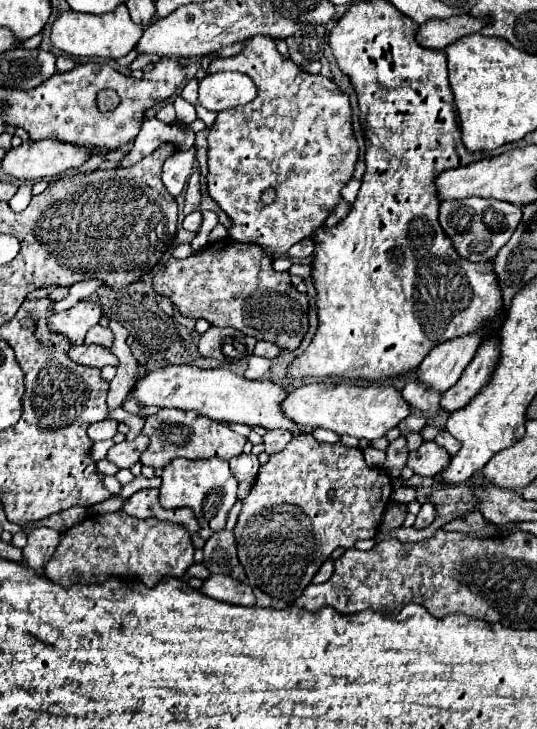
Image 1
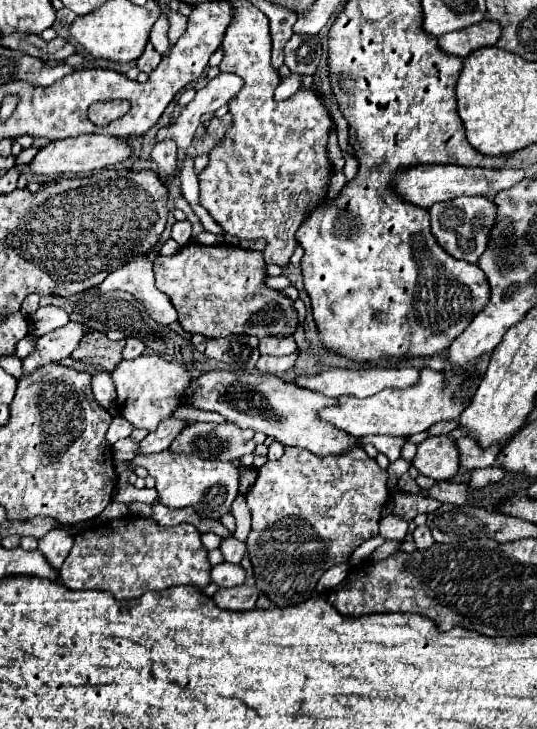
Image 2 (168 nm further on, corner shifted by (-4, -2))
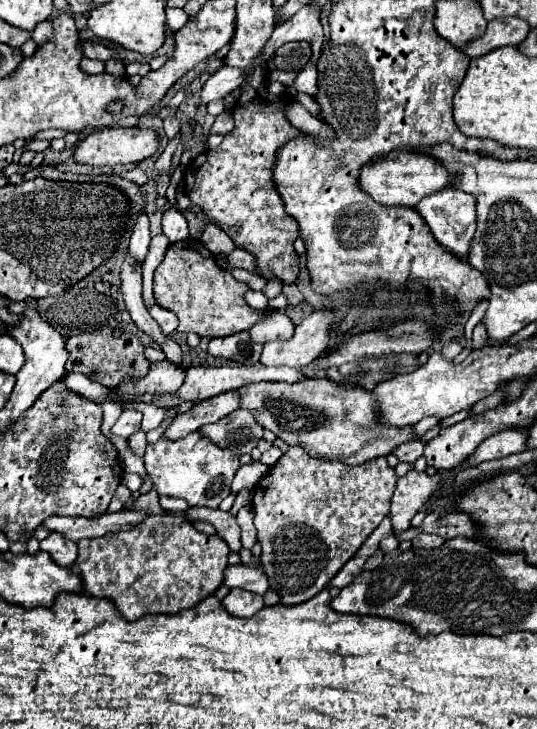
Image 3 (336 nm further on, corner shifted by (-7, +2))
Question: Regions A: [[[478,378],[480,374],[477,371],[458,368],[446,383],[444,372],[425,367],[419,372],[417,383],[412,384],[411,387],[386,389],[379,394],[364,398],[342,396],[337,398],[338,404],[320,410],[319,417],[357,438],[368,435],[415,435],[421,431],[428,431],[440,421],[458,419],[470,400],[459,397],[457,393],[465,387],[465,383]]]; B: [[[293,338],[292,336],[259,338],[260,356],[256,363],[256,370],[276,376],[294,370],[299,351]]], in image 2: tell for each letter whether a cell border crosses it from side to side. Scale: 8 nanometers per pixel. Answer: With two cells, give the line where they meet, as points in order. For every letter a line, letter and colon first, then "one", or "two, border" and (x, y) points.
A: one
B: two, border (296, 352), (284, 355), (260, 354)

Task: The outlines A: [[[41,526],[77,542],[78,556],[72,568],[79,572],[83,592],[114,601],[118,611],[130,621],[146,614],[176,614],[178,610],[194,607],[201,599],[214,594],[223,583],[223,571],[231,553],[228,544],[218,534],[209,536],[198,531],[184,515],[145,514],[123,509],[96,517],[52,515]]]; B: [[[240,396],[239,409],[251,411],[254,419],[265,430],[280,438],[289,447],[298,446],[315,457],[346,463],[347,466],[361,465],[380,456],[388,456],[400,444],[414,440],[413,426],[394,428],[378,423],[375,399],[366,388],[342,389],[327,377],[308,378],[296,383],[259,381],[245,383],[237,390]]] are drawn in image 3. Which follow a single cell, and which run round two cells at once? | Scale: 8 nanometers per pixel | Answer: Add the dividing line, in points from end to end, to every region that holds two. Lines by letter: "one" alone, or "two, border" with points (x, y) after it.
A: two, border (146, 514), (139, 522), (125, 530), (106, 533), (92, 538), (81, 538), (77, 542)
B: one

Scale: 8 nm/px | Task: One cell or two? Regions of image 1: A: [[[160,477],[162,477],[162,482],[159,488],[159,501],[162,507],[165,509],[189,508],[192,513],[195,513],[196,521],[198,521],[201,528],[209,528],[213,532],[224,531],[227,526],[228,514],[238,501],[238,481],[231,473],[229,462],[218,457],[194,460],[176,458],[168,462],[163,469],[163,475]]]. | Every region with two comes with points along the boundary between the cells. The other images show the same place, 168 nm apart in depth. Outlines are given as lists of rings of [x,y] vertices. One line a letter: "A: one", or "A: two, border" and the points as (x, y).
A: one

